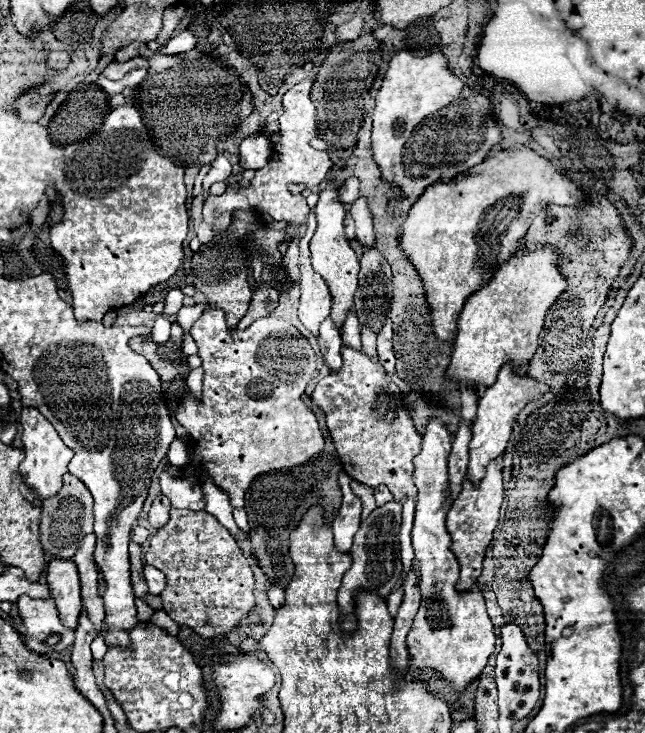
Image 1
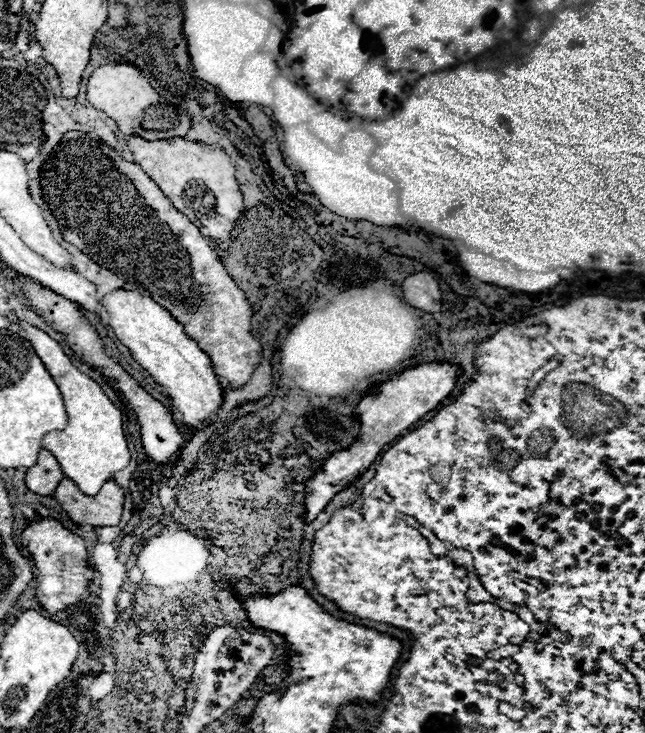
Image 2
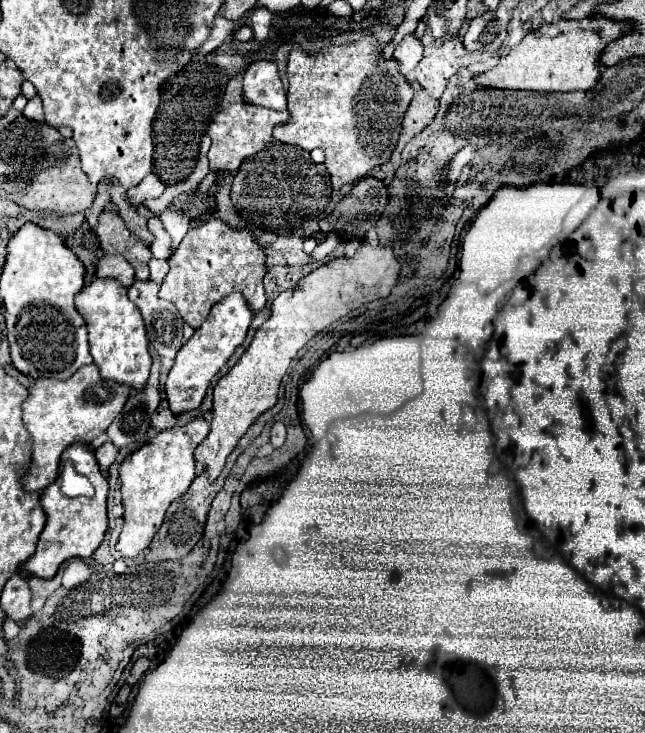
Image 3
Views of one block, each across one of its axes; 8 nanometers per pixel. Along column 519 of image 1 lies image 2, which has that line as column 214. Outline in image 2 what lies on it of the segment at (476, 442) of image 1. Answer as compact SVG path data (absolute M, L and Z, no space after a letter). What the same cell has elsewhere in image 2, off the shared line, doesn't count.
M114 290L110 294L106 294L102 298L102 306L106 308L108 316L110 316L110 326L114 330L114 334L118 336L118 340L130 350L132 358L144 366L152 376L154 380L166 390L166 394L170 396L172 400L172 406L174 410L178 412L178 418L184 426L188 428L200 428L210 414L216 414L222 406L222 400L224 400L224 392L222 392L222 386L218 382L218 376L214 374L214 366L210 362L210 358L206 356L206 352L200 350L200 346L196 344L196 340L192 340L186 332L184 332L184 326L160 304L156 304L152 298L148 296L142 296L138 294L136 290Z

